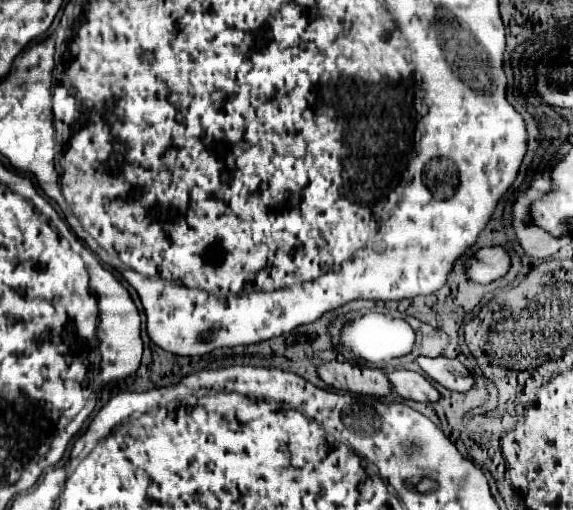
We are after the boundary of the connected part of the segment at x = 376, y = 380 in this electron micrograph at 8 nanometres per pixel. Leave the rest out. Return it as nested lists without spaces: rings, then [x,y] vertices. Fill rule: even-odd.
[[[334,360],[320,366],[318,374],[326,384],[334,386],[336,390],[346,390],[352,394],[362,394],[372,398],[386,398],[394,394],[386,372],[380,368]]]

